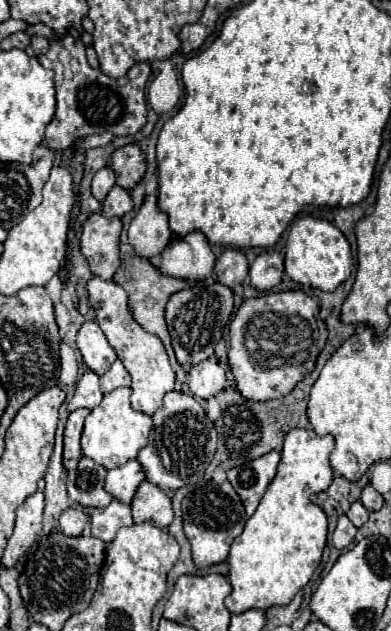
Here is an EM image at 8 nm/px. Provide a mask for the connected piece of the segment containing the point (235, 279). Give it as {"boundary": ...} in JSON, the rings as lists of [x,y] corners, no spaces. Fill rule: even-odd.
{"boundary":[[[226,248],[216,260],[216,280],[228,288],[242,284],[248,276],[248,260],[240,250]]]}

